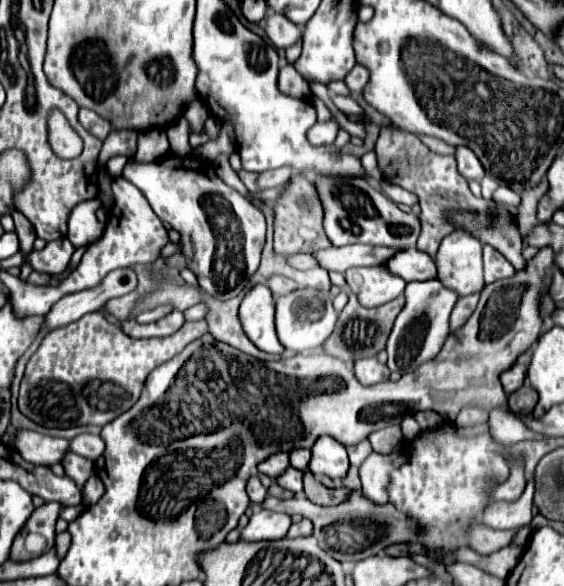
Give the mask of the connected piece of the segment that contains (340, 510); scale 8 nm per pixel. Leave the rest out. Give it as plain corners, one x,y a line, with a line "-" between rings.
352,491
352,497
348,497
344,505
334,505
334,507
312,505
306,497
292,497
284,501
276,497
268,497
268,501
264,501
262,507
270,511
282,511
288,515
300,513
302,517
310,519
314,525
312,535
318,539
318,545
340,563
354,563
370,555
382,555
384,549
392,543
404,543
416,539
416,533
412,533
412,529
404,525
404,517
400,517
400,513
392,509
392,505
388,503
374,505
362,495
362,491

